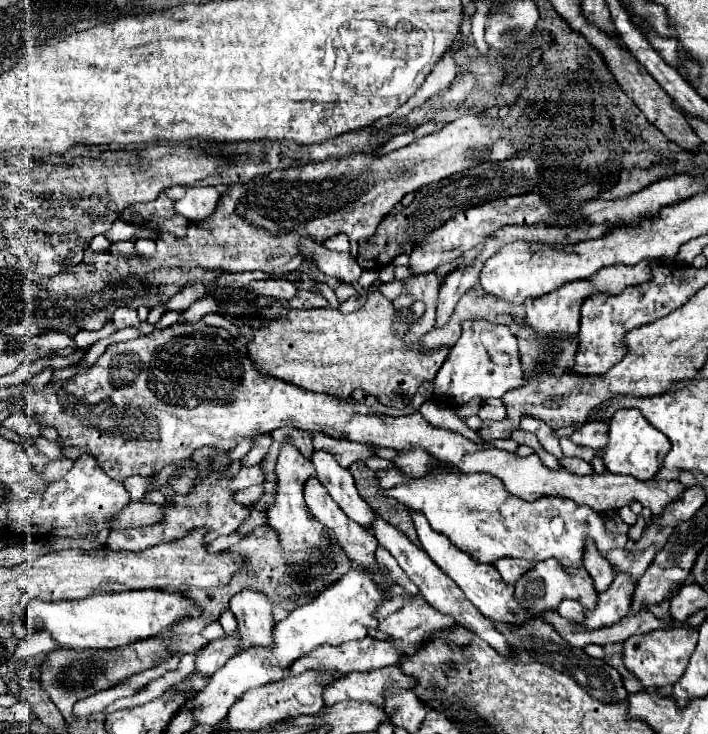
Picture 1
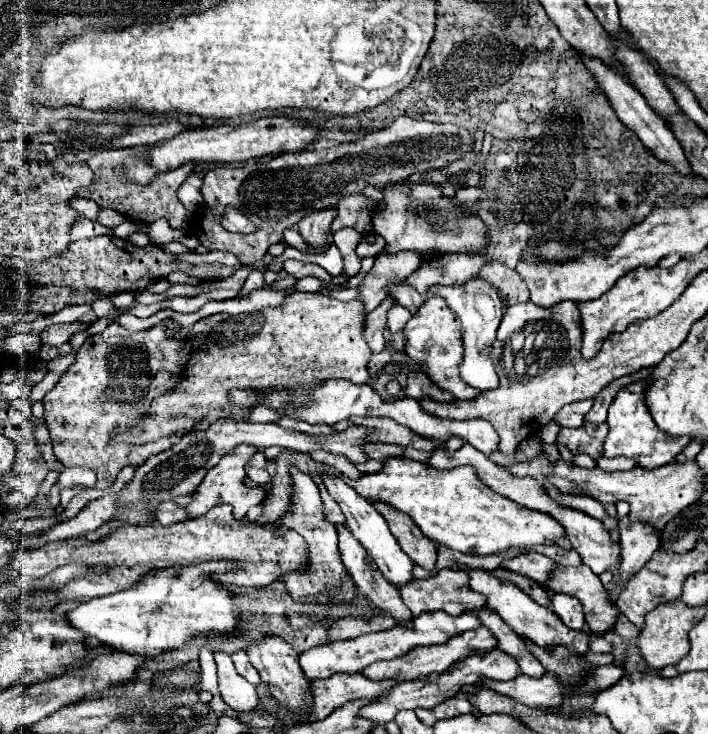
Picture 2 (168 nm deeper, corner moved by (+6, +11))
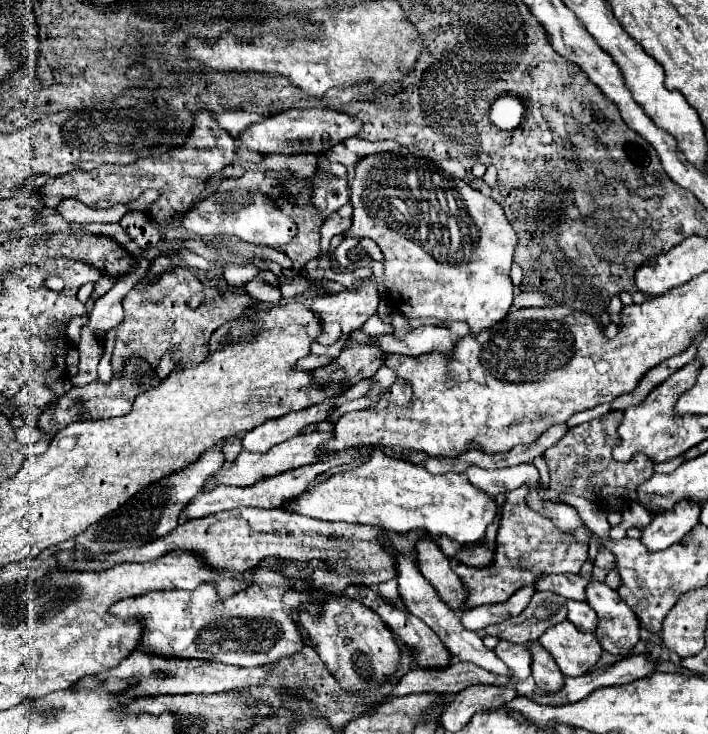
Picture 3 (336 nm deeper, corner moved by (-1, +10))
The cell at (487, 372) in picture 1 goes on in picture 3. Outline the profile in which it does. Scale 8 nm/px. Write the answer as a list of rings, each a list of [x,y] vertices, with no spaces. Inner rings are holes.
[[[377,152],[377,154],[371,154],[371,156],[361,158],[355,164],[355,176],[353,176],[353,180],[351,180],[349,186],[351,186],[349,198],[351,198],[351,206],[353,206],[353,218],[351,218],[353,224],[349,228],[349,236],[371,238],[371,240],[375,240],[379,244],[379,248],[383,252],[383,266],[385,266],[383,284],[389,290],[389,294],[395,300],[395,306],[397,306],[397,310],[401,314],[405,314],[407,318],[433,316],[433,318],[439,318],[441,322],[461,320],[461,322],[467,322],[469,324],[473,336],[477,336],[485,328],[495,326],[499,320],[503,320],[507,316],[507,312],[509,312],[509,308],[511,308],[515,297],[514,286],[509,277],[509,272],[511,264],[513,264],[513,250],[515,250],[517,234],[511,228],[509,220],[505,218],[503,208],[491,196],[485,196],[483,192],[475,190],[473,186],[469,186],[467,182],[463,182],[459,178],[447,176],[441,168],[437,168],[437,162],[431,160],[431,158],[427,158],[427,156],[425,158],[417,158],[417,156],[403,156],[403,154],[395,154],[395,152]]]

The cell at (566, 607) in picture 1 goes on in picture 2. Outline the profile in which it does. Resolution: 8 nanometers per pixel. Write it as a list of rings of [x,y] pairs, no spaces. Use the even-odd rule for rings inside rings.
[[[554,593],[552,595],[552,611],[568,625],[570,629],[582,629],[584,627],[584,613],[580,601],[574,597],[568,597],[566,593]]]

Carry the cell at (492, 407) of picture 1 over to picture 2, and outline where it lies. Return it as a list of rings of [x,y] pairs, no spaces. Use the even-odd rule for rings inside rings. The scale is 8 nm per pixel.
[[[432,295],[418,309],[418,313],[412,315],[412,319],[404,327],[404,335],[406,335],[406,355],[412,361],[424,365],[424,371],[432,377],[432,381],[436,385],[440,385],[442,389],[450,391],[460,401],[472,401],[472,399],[476,399],[482,393],[480,389],[474,389],[474,387],[462,383],[462,379],[458,375],[458,363],[462,359],[460,323],[456,321],[456,315],[448,309],[446,301],[440,295]]]

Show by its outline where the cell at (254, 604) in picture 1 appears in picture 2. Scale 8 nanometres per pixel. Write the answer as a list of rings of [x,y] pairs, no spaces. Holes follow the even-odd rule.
[[[264,635],[264,637],[256,639],[252,645],[248,645],[248,657],[250,657],[250,663],[258,669],[262,681],[276,687],[276,689],[272,689],[274,699],[288,705],[290,711],[296,715],[306,713],[308,703],[312,701],[308,695],[310,681],[304,679],[304,673],[298,665],[298,653],[288,641],[284,641],[282,637],[276,637],[276,635]]]

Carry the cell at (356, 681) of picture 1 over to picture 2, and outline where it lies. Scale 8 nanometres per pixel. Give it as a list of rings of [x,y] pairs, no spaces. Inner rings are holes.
[[[478,627],[478,629],[464,631],[462,635],[452,637],[444,645],[416,647],[410,653],[400,655],[400,657],[394,657],[390,661],[372,663],[372,665],[368,665],[368,669],[362,671],[362,675],[368,677],[368,679],[372,679],[372,681],[376,681],[376,683],[380,683],[380,681],[396,681],[396,683],[400,683],[400,681],[412,681],[412,679],[420,679],[420,677],[434,675],[434,673],[442,673],[450,665],[454,665],[456,661],[462,661],[464,657],[470,657],[470,655],[484,655],[488,651],[492,651],[494,647],[496,647],[496,639],[492,637],[492,633],[488,629],[484,629],[484,627]]]

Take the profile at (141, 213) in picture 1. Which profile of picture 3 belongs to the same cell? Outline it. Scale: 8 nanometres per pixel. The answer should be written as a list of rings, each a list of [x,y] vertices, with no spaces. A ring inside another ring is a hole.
[[[203,110],[195,114],[195,126],[181,148],[173,148],[173,150],[167,150],[167,154],[149,156],[127,166],[105,164],[91,172],[73,170],[47,182],[41,188],[41,194],[43,194],[43,202],[49,208],[55,208],[65,198],[77,198],[85,206],[99,210],[99,208],[111,208],[115,204],[129,204],[135,198],[139,198],[145,190],[155,188],[161,192],[161,198],[151,206],[149,216],[157,222],[173,222],[173,216],[183,214],[185,210],[189,210],[193,204],[199,202],[205,182],[215,172],[221,172],[227,164],[233,162],[235,150],[237,150],[235,138],[217,124],[211,112]]]

